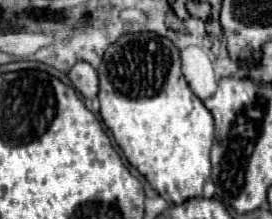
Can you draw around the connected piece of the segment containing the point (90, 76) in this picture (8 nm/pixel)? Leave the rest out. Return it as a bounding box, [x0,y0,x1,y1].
[69,61,97,99]

